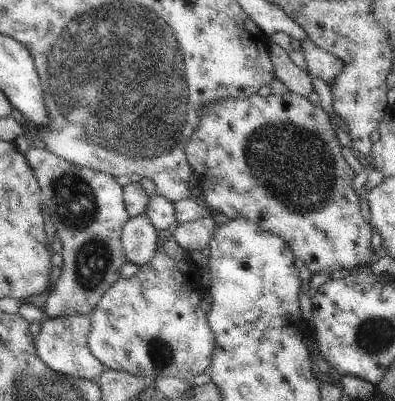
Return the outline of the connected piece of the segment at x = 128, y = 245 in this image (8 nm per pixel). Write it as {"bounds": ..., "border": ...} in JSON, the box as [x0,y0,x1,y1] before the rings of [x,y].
{"bounds":[122,214,161,266],"border":[[[147,214],[132,217],[122,229],[122,246],[127,261],[140,266],[153,259],[155,252],[161,249],[157,243],[158,230]]]}

